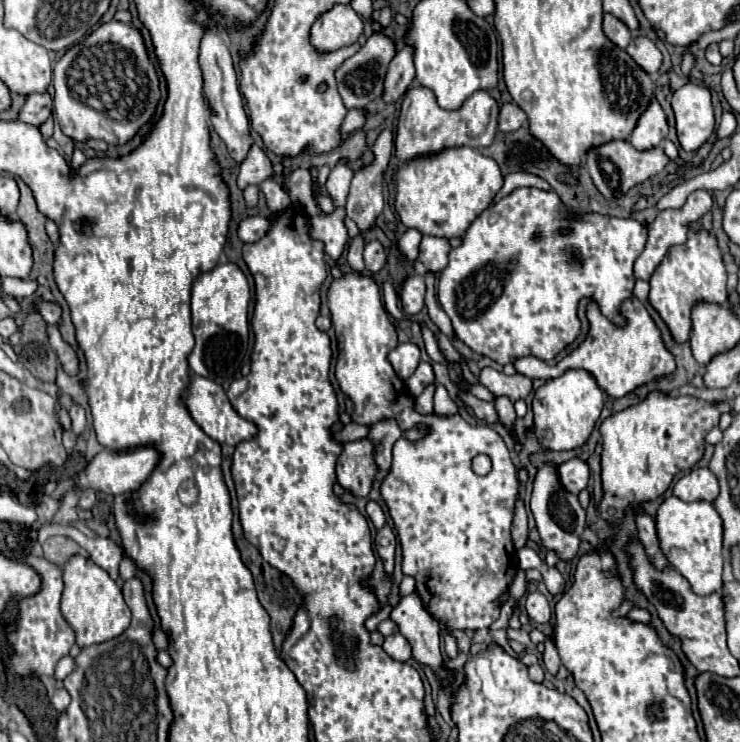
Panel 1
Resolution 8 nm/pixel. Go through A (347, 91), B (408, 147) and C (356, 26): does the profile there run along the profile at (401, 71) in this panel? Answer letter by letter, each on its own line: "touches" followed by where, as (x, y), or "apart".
A: touches (387, 73)
B: touches (404, 94)
C: apart

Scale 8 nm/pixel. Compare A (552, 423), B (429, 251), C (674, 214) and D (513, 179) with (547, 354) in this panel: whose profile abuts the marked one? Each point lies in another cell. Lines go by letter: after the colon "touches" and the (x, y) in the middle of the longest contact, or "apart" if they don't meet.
A: apart
B: touches (447, 262)
C: touches (640, 253)
D: touches (525, 186)

